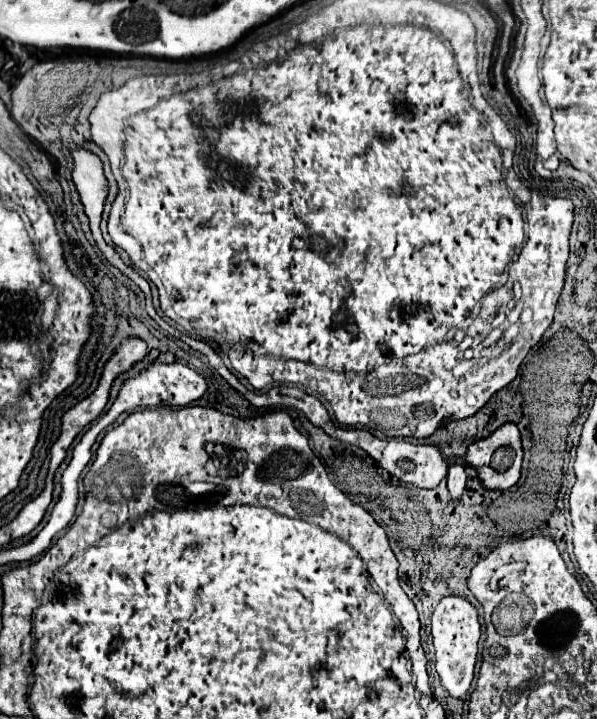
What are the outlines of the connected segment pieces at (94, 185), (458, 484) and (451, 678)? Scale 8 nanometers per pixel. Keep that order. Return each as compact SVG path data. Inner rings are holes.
M69 144L69 154L71 154L71 158L73 158L73 172L71 172L71 174L73 174L73 182L75 182L75 186L77 186L77 192L81 194L81 202L83 202L83 206L85 206L85 214L87 214L89 220L91 220L91 232L93 232L93 238L95 238L99 250L105 254L105 258L107 258L115 268L119 268L125 276L129 276L129 278L131 278L131 280L143 290L143 294L145 294L145 298L147 298L147 312L149 312L149 316L151 316L161 328L175 332L175 328L171 328L171 326L169 326L165 320L161 320L161 316L155 312L155 308L153 308L151 288L148 282L145 282L145 278L139 276L133 268L127 268L127 266L123 264L123 260L119 258L119 254L117 254L117 252L115 252L115 250L103 240L103 236L101 236L101 232L99 232L99 222L101 222L103 202L105 202L105 196L107 196L107 180L105 180L105 176L103 176L103 164L101 164L99 156L93 154L89 148L85 148L85 146L81 146L81 144Z
M451 462L449 464L449 474L447 474L447 488L449 488L453 500L459 500L463 496L463 492L465 492L465 480L467 480L465 468Z
M445 596L431 618L433 644L435 644L435 668L443 688L453 696L461 698L469 690L473 680L473 668L477 662L477 642L481 638L481 624L477 608L463 596Z

